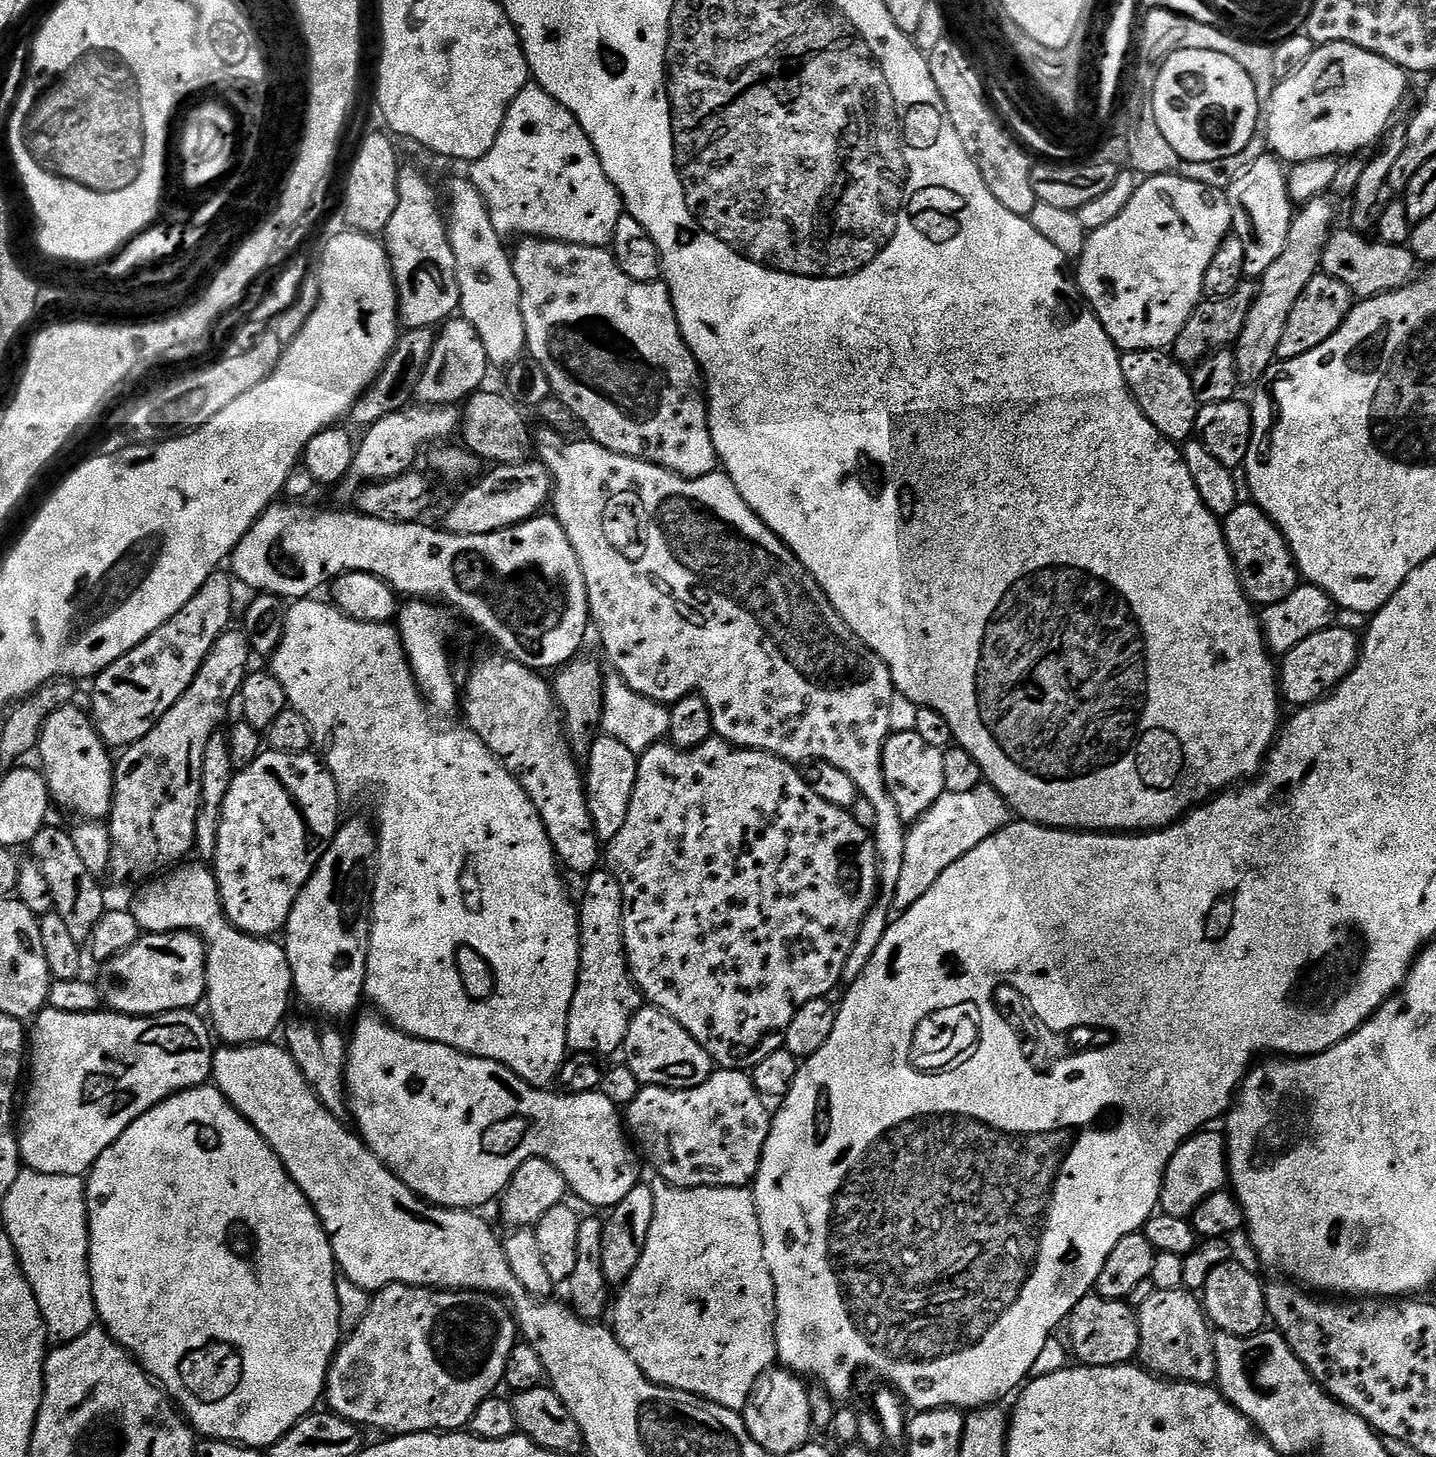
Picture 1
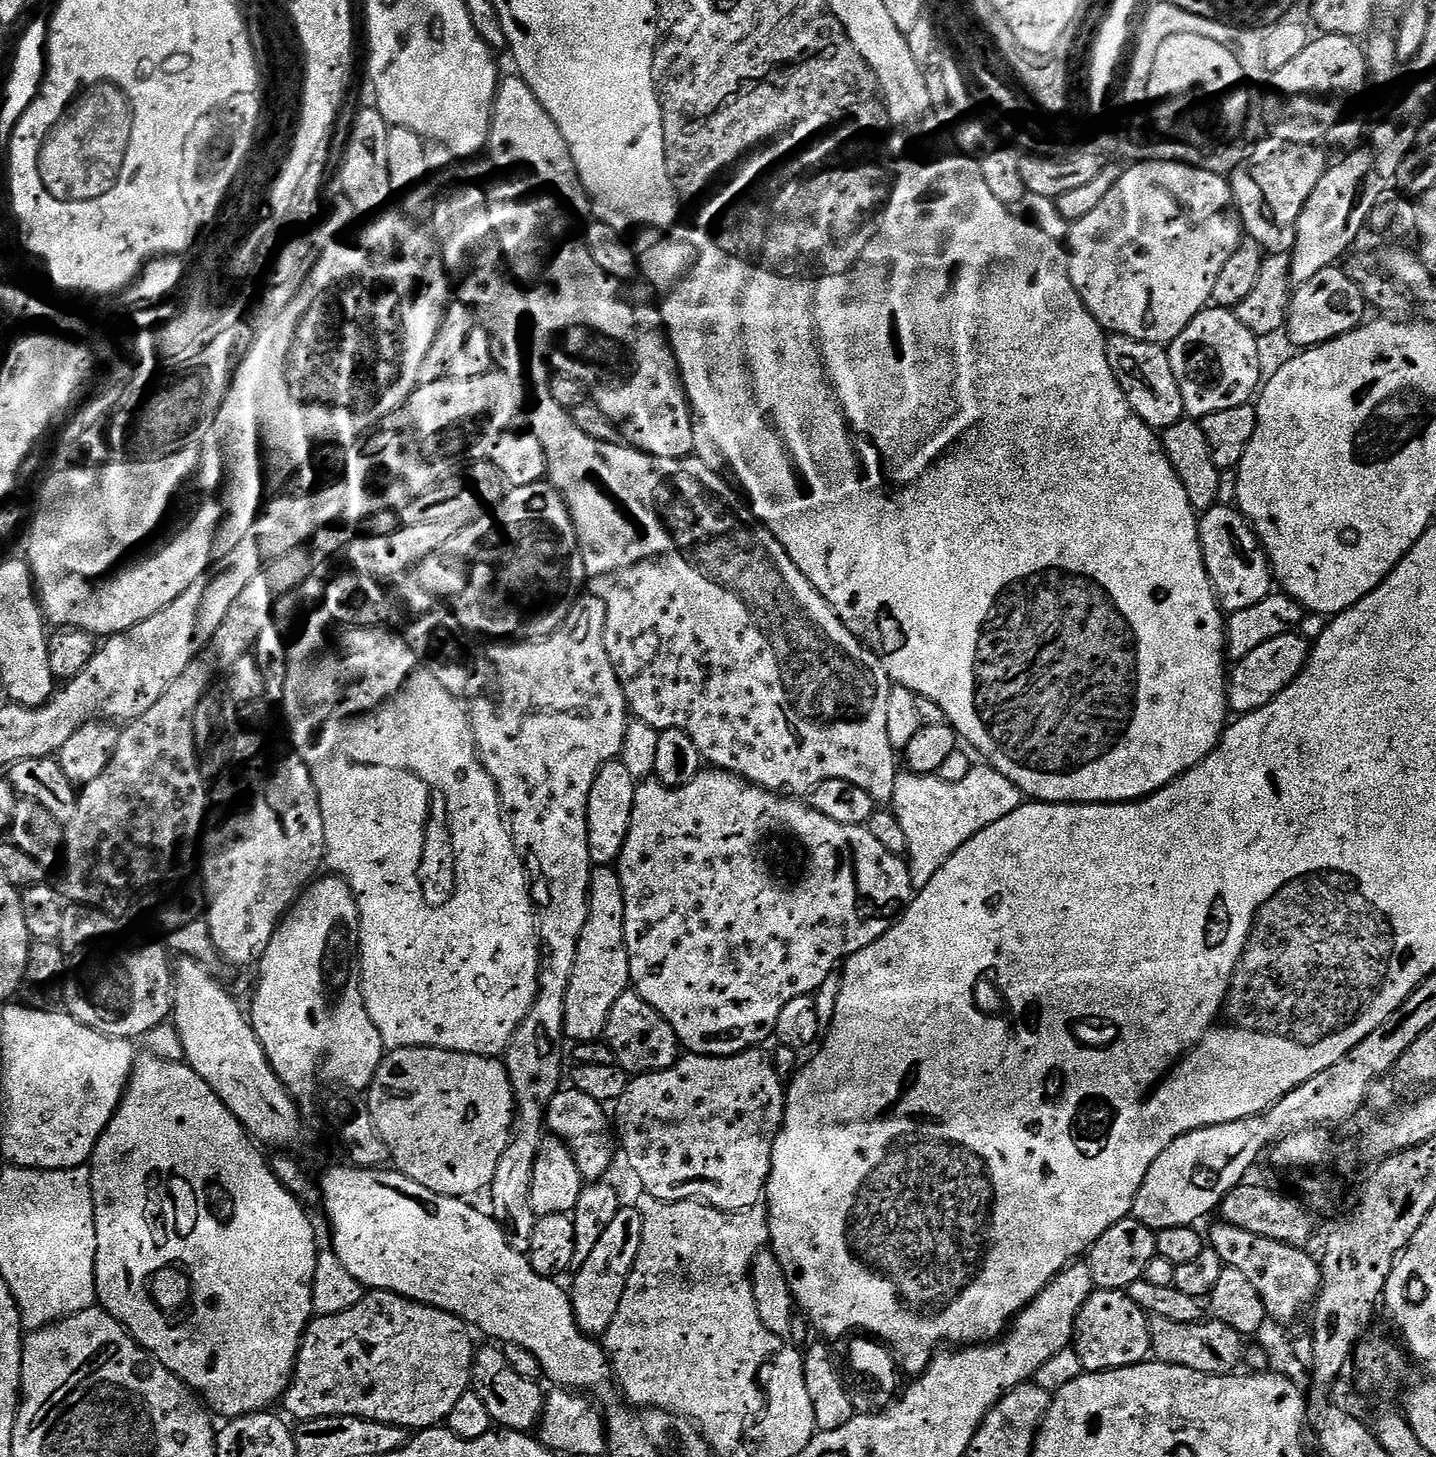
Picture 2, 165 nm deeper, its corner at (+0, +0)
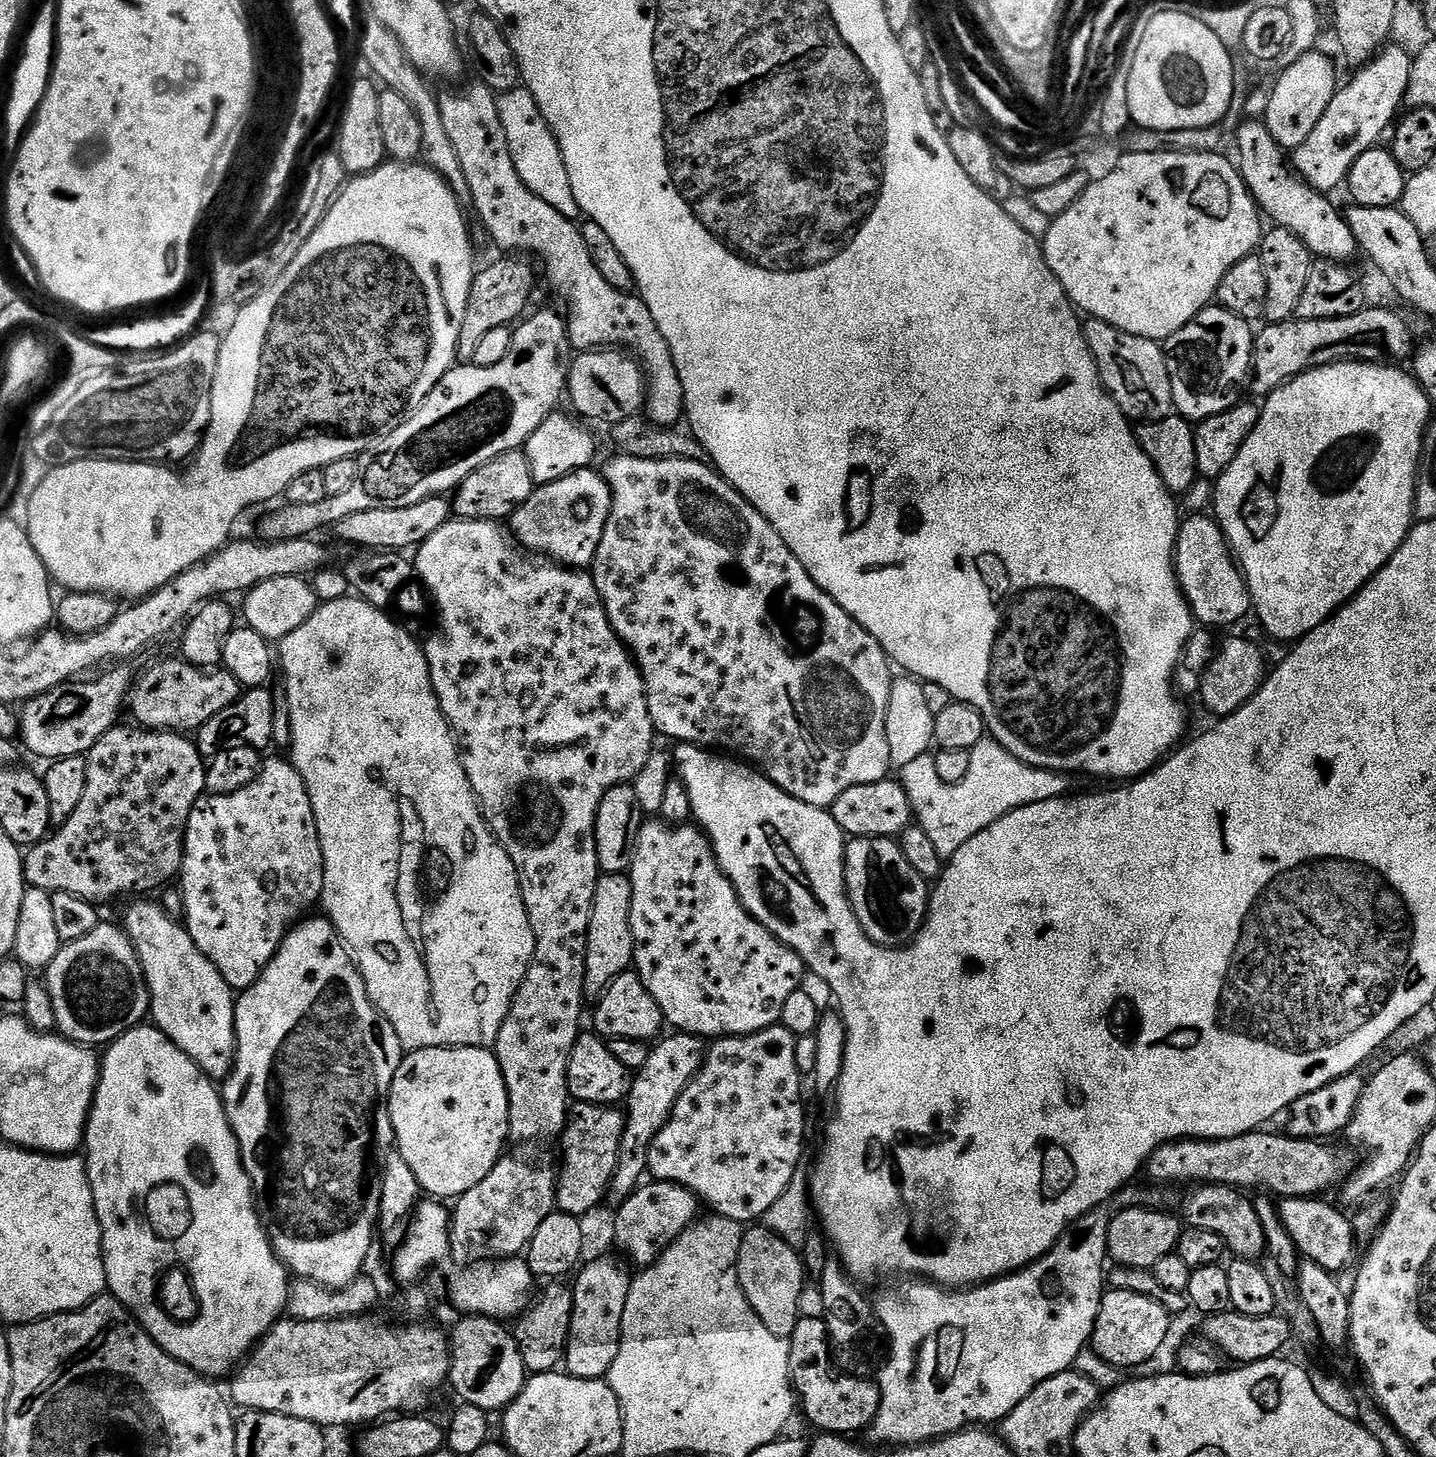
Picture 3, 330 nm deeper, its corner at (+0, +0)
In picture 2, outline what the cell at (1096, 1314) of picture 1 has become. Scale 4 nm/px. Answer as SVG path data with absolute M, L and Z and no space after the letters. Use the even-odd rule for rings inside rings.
M1093 1291L1076 1319L1074 1349L1081 1359L1084 1372L1105 1372L1143 1364L1152 1350L1150 1316L1131 1300L1127 1291Z

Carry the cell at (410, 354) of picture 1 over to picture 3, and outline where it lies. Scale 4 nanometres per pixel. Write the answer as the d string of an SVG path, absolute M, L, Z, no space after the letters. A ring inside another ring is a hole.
M506 256L488 267L481 273L473 275L470 286L470 298L466 306L466 318L462 322L462 334L458 338L456 359L460 364L471 364L474 349L482 343L482 337L487 331L497 326L515 323L522 313L534 288L534 268L527 257Z

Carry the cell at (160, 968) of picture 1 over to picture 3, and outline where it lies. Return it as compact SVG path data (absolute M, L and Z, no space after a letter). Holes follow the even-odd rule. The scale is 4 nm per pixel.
M101 922L94 930L90 930L90 934L86 934L86 938L78 938L78 942L61 947L60 953L46 970L46 985L56 1019L55 1031L75 1044L107 1046L131 1028L141 1027L150 1012L148 984L140 970L140 960L128 935L117 925L115 928L108 922Z

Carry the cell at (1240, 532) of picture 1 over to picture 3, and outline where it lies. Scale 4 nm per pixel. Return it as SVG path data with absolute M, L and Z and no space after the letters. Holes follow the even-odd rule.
M1211 515L1192 516L1189 520L1187 517L1181 523L1174 563L1176 581L1180 583L1193 617L1199 623L1200 620L1204 623L1201 625L1212 630L1228 628L1252 612L1252 599L1244 581L1244 573L1236 563L1232 549L1228 547L1223 530Z

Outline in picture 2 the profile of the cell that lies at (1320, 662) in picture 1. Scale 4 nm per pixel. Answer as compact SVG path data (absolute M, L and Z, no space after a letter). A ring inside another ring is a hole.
M1287 632L1270 642L1262 642L1258 650L1246 654L1246 658L1235 661L1233 670L1228 676L1228 707L1233 713L1243 714L1265 708L1286 686L1298 678L1310 657L1310 644L1296 632Z

